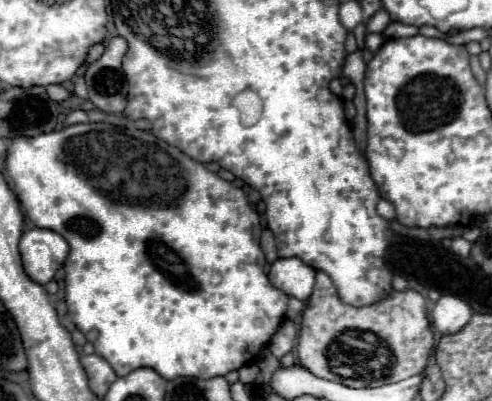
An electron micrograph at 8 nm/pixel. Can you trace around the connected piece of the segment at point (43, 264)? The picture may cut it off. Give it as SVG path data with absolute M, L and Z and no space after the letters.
M46 228L26 230L20 240L24 270L38 284L46 284L54 278L56 270L66 262L68 252L68 242Z

